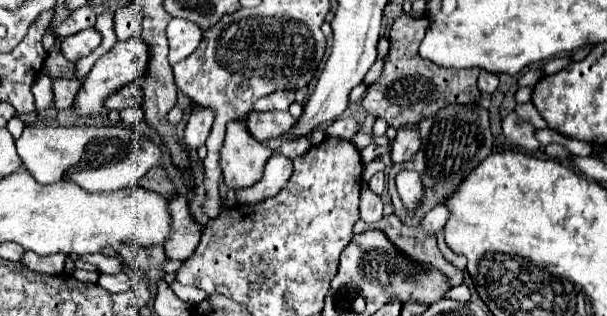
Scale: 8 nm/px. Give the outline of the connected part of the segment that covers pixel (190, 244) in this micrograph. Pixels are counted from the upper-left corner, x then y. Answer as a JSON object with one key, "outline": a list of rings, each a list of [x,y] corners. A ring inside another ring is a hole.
{"outline":[[[174,196],[170,200],[168,210],[170,210],[168,214],[172,216],[172,230],[170,230],[168,240],[164,242],[166,258],[168,260],[186,260],[194,252],[194,248],[198,246],[202,228],[190,216],[186,198]]]}

